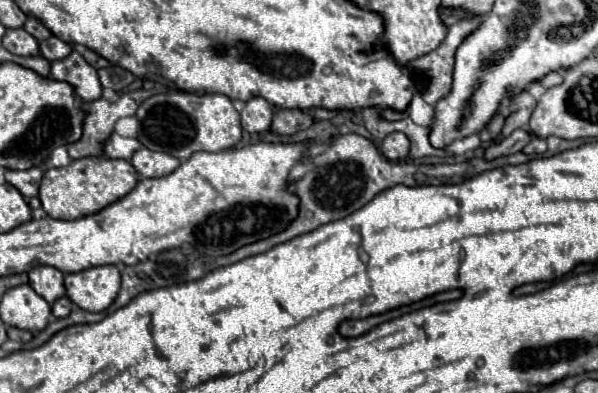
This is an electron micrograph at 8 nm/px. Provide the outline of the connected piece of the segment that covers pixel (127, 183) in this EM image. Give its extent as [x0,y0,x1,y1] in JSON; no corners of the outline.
[39,156,139,220]

